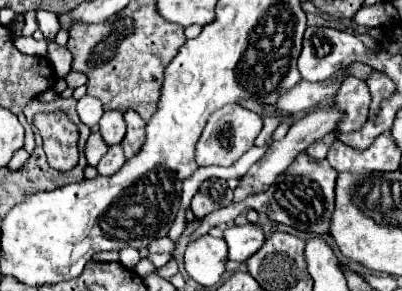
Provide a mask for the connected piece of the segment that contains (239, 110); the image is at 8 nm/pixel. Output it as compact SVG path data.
M225 104L217 112L213 112L207 120L207 126L197 142L195 160L199 166L231 166L235 164L255 142L257 134L263 128L263 118L239 104Z

